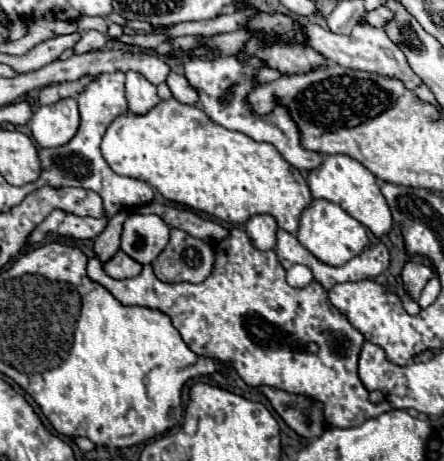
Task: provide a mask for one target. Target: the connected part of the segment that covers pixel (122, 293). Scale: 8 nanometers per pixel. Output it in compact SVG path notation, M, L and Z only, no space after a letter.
M240 228L230 230L230 236L218 242L214 272L200 284L160 282L150 266L144 266L144 270L134 278L114 280L104 272L98 258L88 260L88 278L110 290L114 298L118 298L126 306L146 306L170 316L174 328L180 332L192 352L226 364L230 362L248 386L258 388L260 384L266 384L286 392L312 396L324 402L324 416L330 426L352 428L390 410L388 402L372 404L368 400L368 390L358 378L358 356L364 344L364 336L330 304L328 292L318 282L312 282L302 290L292 288L286 282L286 272L276 252L262 252L254 248L246 232Z

